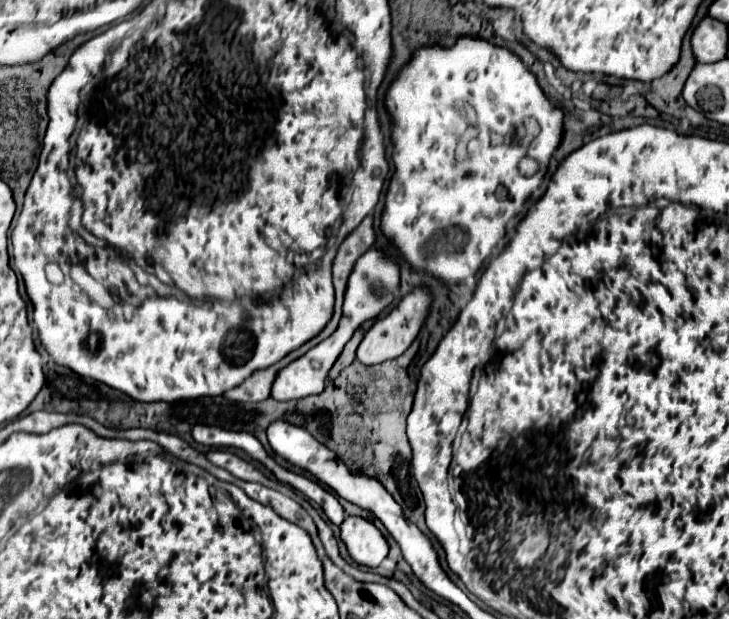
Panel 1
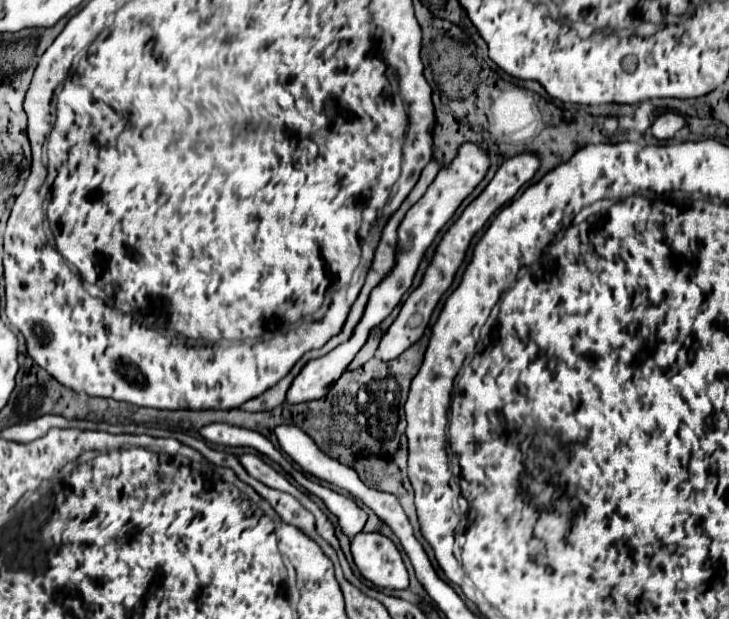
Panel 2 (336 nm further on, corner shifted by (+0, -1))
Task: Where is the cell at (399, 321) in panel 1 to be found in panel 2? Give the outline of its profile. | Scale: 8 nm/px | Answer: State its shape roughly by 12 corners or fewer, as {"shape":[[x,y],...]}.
{"shape":[[504,161],[444,233],[420,287],[382,335],[392,361],[422,337],[476,231],[538,169]]}

